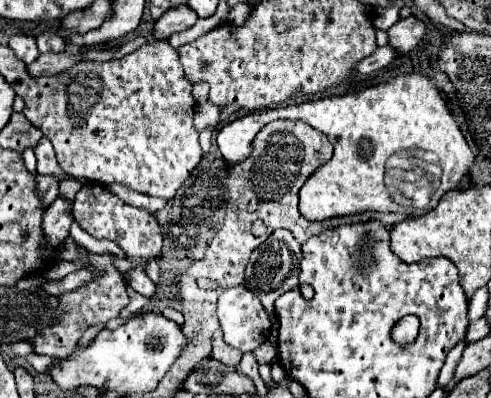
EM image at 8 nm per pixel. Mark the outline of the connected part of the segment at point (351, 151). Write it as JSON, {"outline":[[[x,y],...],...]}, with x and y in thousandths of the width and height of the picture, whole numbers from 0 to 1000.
{"outline":[[[853,183],[813,188],[752,224],[609,264],[507,284],[462,309],[442,364],[466,415],[507,394],[519,339],[560,299],[609,299],[662,334],[682,369],[670,410],[650,420],[609,480],[609,530],[629,555],[731,540],[743,530],[813,530],[866,540],[906,480],[931,475],[951,440],[963,384],[927,309],[904,236]]]}

